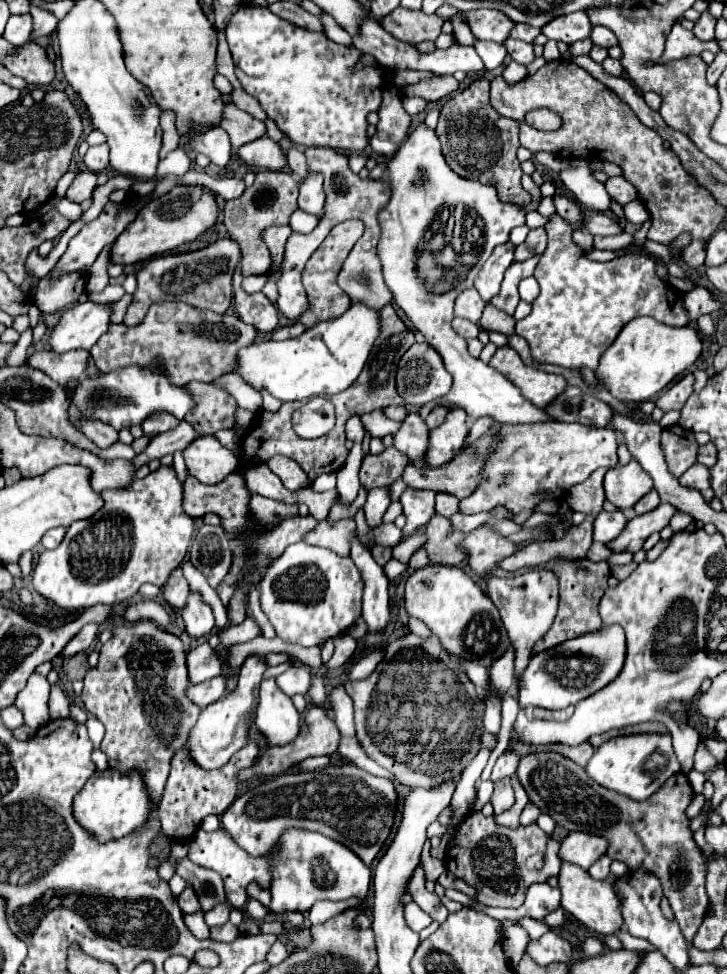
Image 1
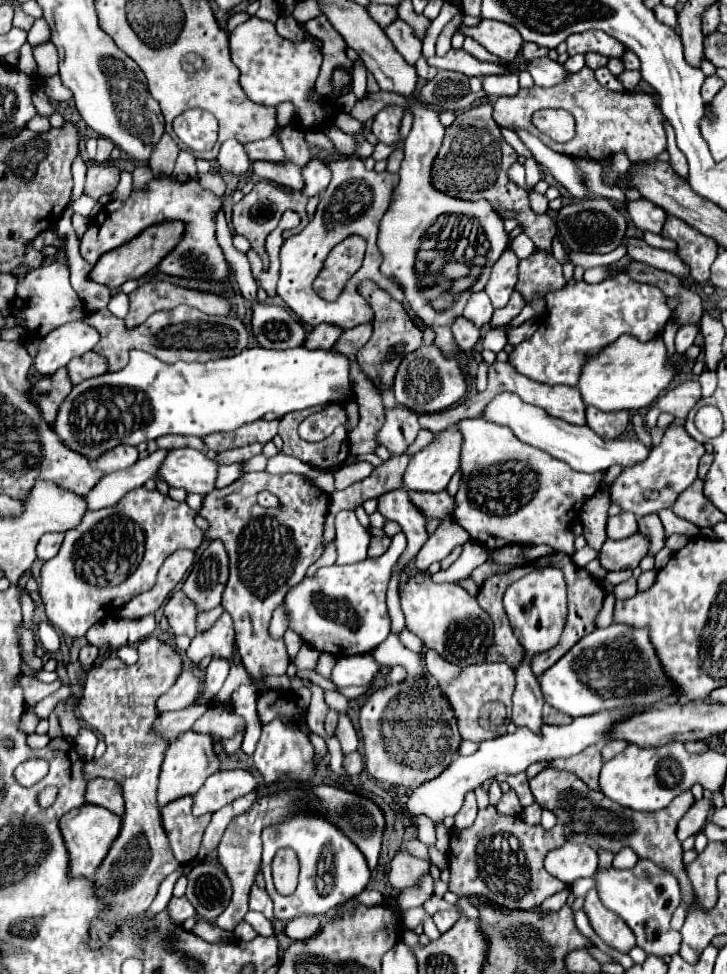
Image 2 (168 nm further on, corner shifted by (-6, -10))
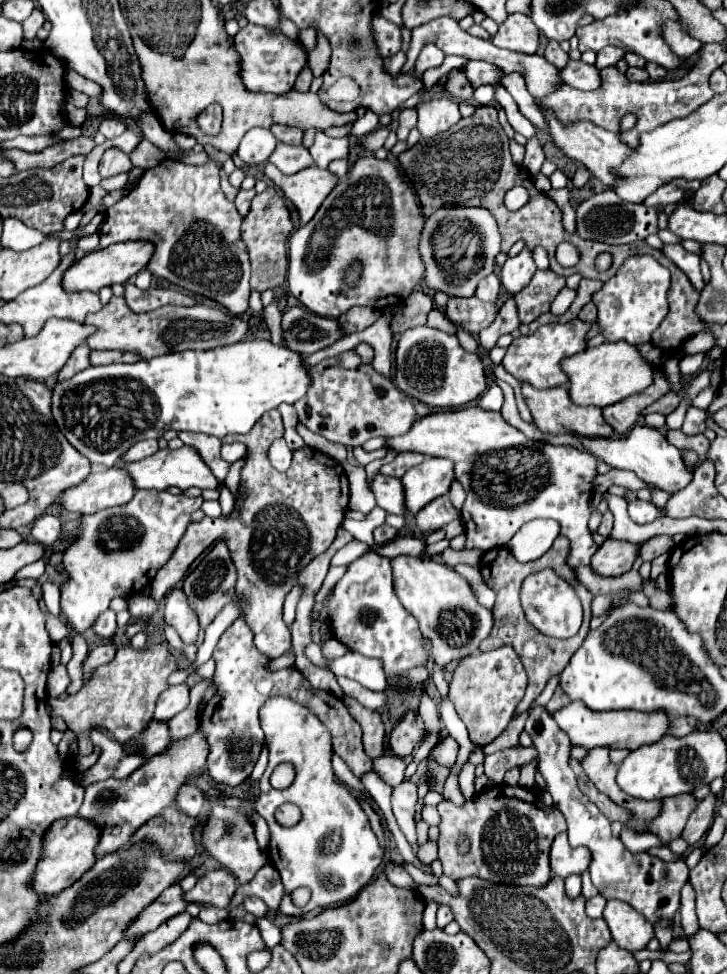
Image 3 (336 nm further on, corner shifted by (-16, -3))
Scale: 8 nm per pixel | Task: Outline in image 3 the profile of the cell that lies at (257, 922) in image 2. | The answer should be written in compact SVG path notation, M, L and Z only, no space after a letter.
M256 897L244 899L244 909L248 909L248 913L252 913L254 917L266 917L268 915L268 907L264 905L264 901L260 901Z

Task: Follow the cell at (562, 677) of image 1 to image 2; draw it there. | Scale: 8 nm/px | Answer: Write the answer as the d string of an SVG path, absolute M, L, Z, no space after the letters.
M612 624L608 628L596 628L588 636L584 636L580 642L572 646L566 656L556 662L552 668L548 668L540 678L540 686L544 692L544 700L566 712L572 718L578 716L590 716L602 710L618 710L628 706L654 706L664 700L678 700L678 686L670 680L670 676L664 672L660 658L650 644L650 636L646 628L632 628L628 624Z

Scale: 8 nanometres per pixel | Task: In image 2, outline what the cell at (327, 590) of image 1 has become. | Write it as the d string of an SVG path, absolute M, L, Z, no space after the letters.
M400 532L392 538L390 548L380 558L366 558L356 564L338 566L332 564L328 568L320 568L314 578L304 578L298 586L290 588L284 606L288 608L290 630L298 632L306 644L320 652L328 652L332 656L352 656L352 654L366 654L372 652L380 642L384 642L390 634L390 616L386 608L386 590L388 582L394 572L394 564L400 558L402 550L406 548L406 536Z

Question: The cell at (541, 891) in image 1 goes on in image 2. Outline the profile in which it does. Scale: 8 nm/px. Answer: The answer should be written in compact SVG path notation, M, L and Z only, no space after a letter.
M564 888L562 892L556 892L554 896L550 896L550 898L546 898L542 904L540 904L540 908L544 910L544 912L558 912L558 908L562 908L564 904L566 904L566 898L568 898L568 894L570 894L570 888Z

